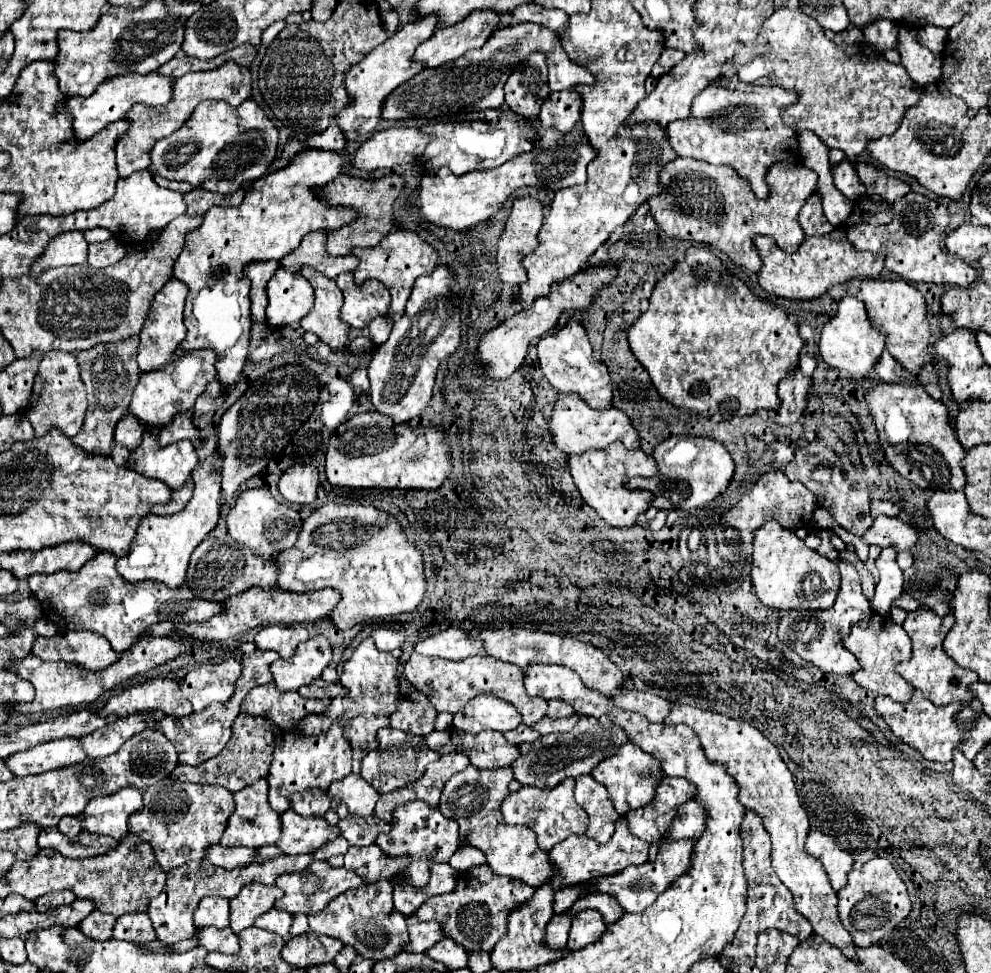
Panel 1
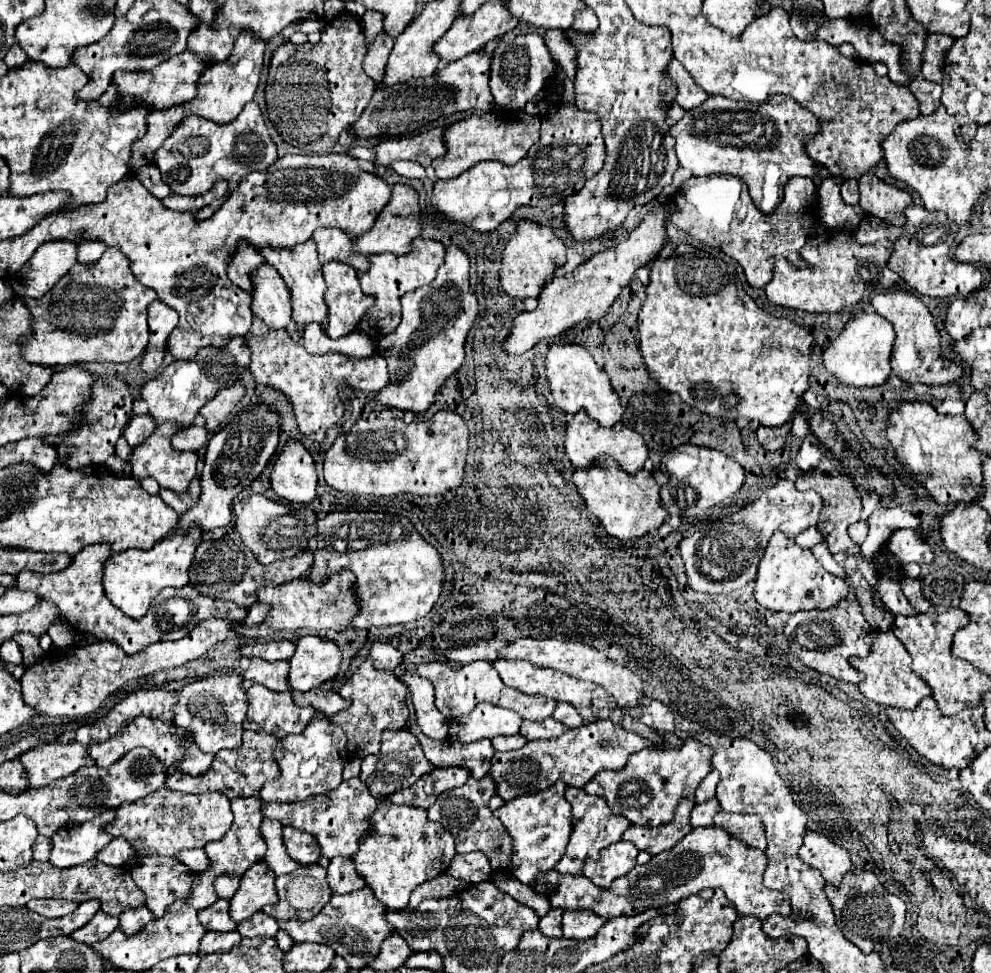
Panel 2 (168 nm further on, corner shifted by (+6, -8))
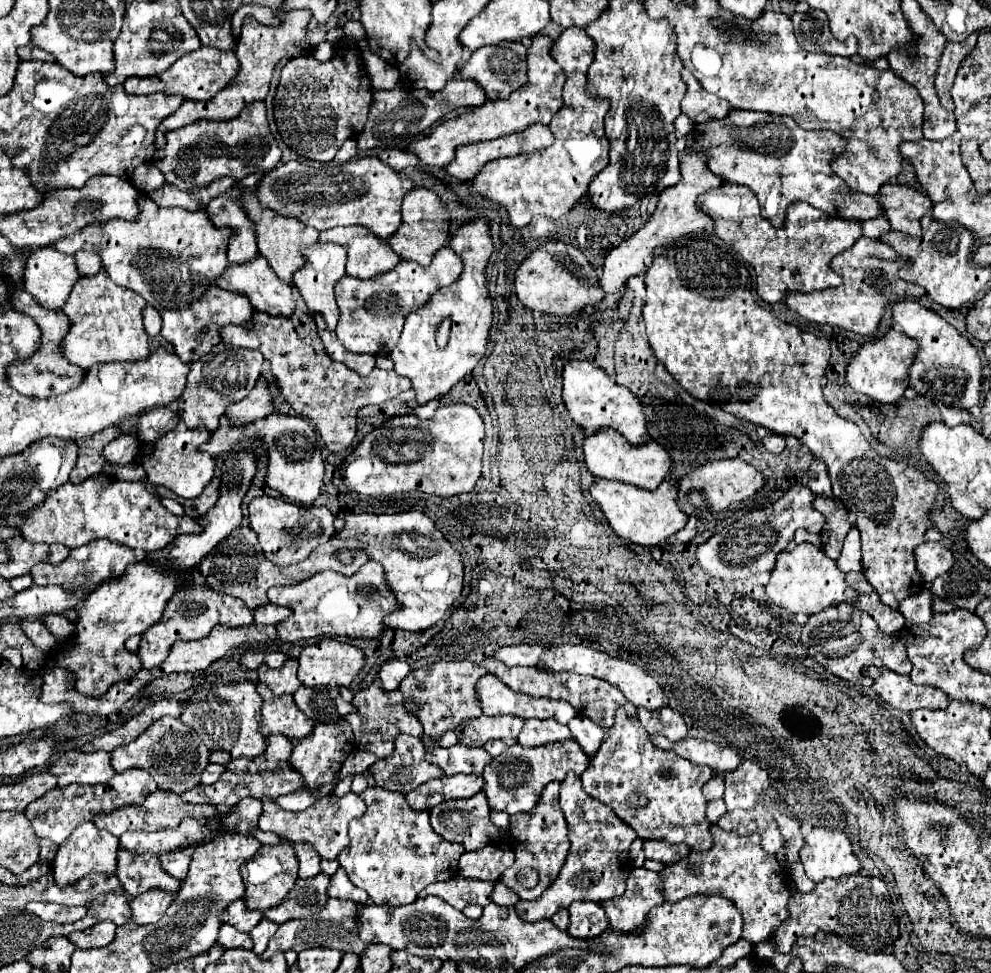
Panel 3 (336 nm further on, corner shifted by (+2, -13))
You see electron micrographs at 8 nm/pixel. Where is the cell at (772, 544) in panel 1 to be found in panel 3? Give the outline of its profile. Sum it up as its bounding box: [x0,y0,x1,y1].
[767,543,859,613]

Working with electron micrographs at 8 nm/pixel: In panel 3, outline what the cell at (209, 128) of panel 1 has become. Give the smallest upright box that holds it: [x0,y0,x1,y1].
[153,103,281,191]

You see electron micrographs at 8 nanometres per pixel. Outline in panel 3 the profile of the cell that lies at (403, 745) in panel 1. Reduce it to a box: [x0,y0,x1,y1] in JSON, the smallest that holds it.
[369,735,441,793]

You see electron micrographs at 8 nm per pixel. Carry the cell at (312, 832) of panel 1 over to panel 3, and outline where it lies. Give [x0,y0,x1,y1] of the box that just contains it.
[295,843,321,879]

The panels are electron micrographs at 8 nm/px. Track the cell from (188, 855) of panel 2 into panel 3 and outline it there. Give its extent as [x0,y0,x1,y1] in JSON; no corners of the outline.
[159,851,191,879]

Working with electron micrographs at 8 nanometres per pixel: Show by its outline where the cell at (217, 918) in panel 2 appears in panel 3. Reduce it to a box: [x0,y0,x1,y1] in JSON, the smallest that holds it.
[221,899,265,931]

